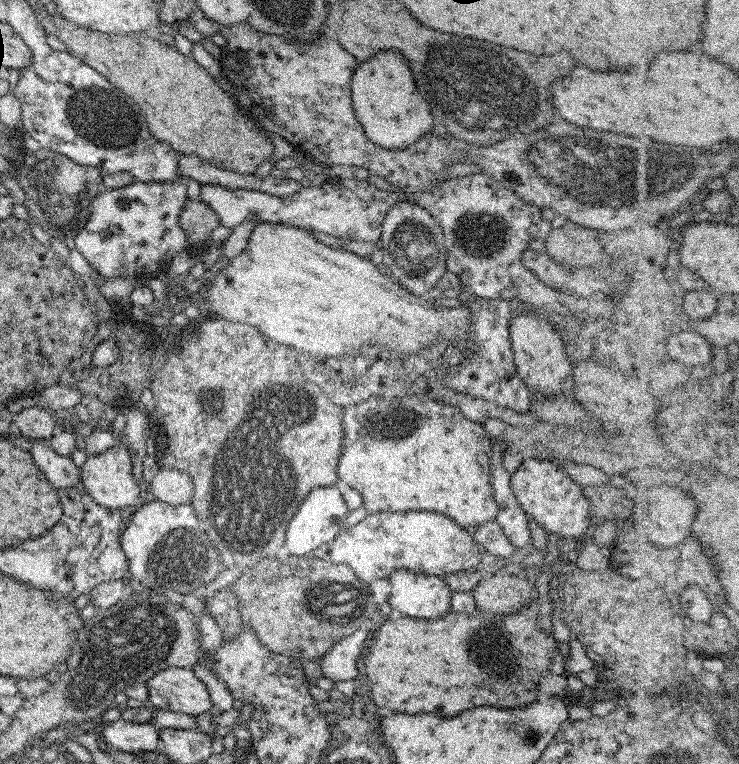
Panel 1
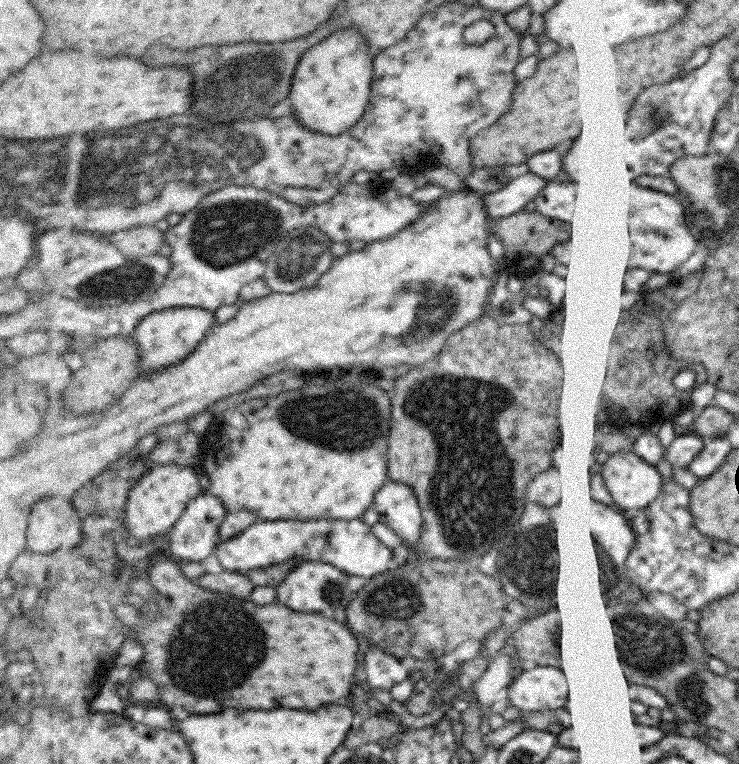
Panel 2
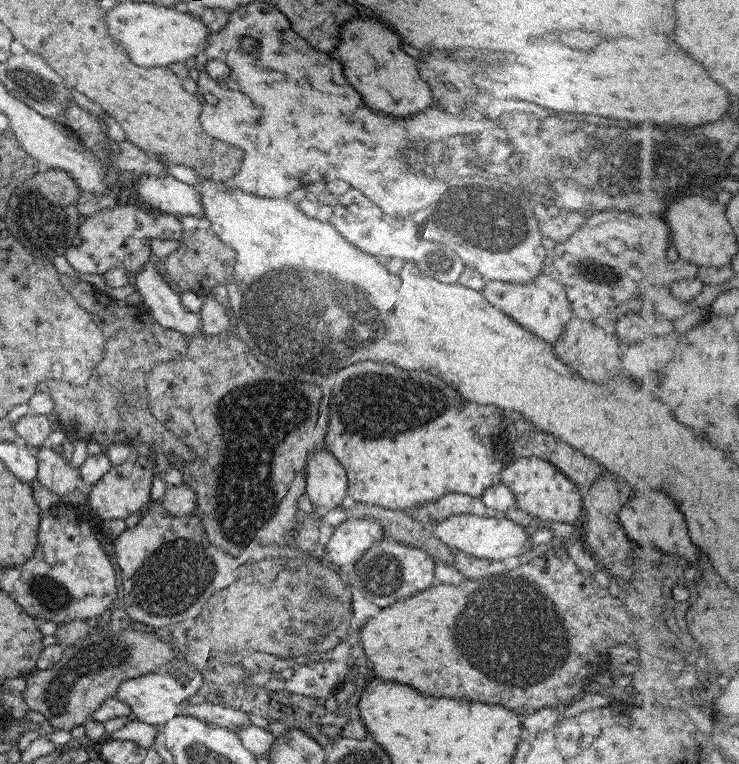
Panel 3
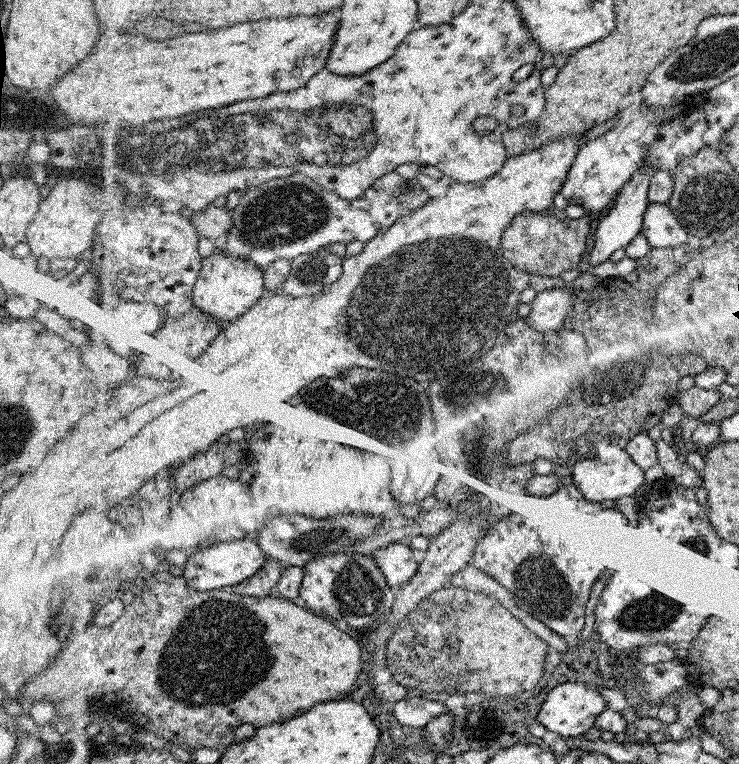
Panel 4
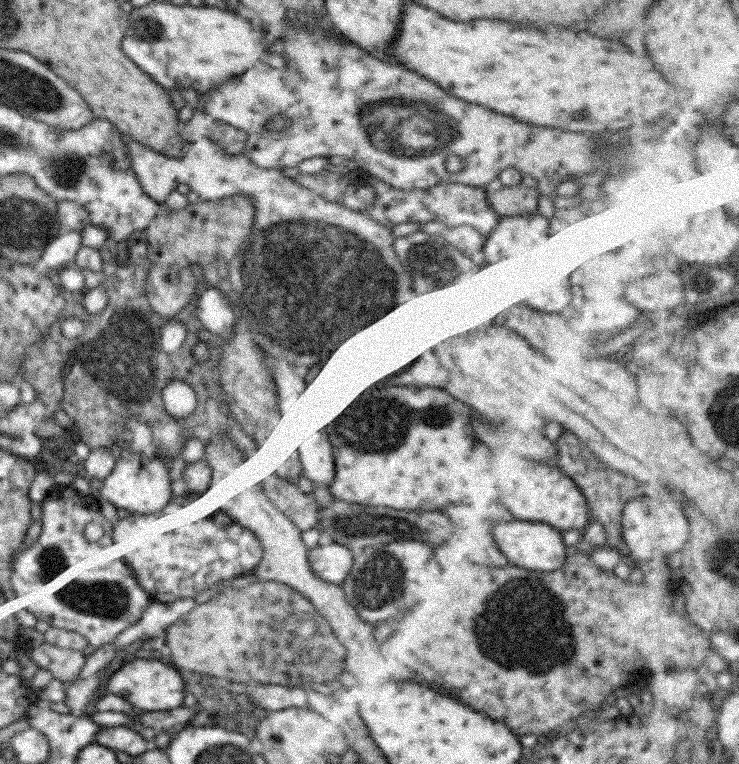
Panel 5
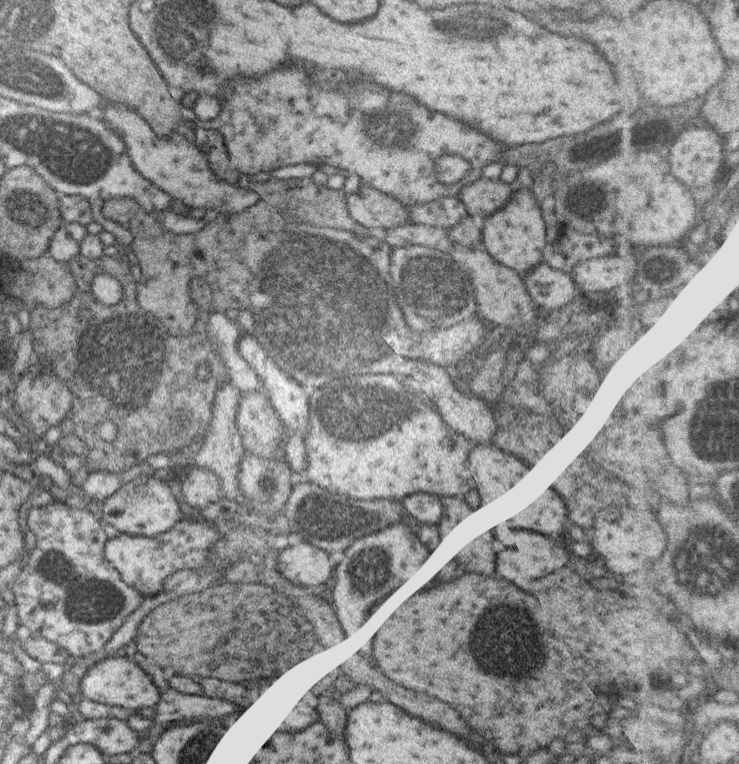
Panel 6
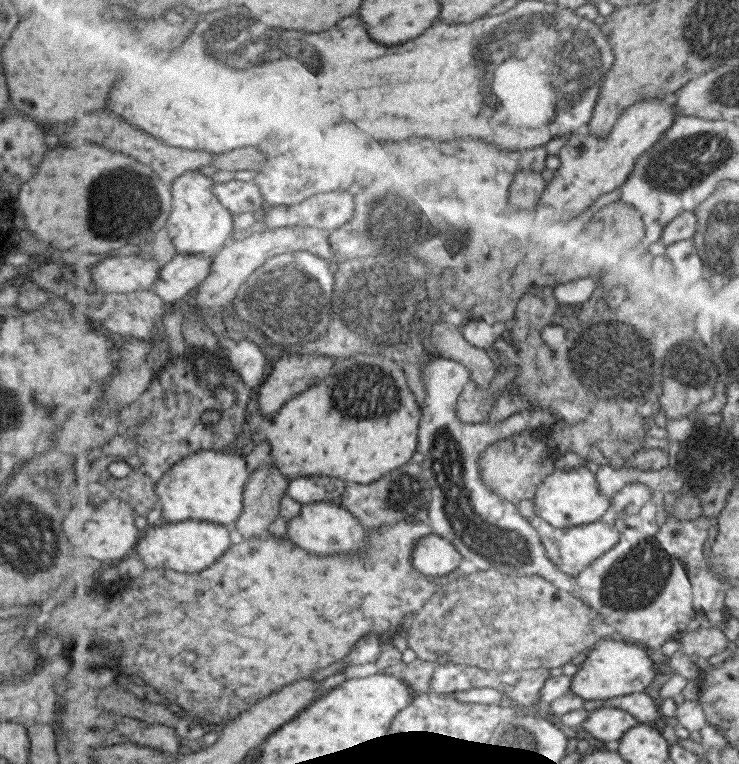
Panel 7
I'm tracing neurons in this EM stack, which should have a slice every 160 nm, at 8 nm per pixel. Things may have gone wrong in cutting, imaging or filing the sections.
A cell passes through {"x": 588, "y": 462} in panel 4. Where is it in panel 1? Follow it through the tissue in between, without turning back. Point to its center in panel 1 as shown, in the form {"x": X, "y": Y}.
{"x": 108, "y": 478}

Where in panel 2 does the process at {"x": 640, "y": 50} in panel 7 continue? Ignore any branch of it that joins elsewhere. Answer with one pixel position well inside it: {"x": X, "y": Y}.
{"x": 556, "y": 103}

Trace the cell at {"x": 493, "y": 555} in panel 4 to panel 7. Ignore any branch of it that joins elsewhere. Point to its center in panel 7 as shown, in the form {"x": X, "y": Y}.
{"x": 573, "y": 549}

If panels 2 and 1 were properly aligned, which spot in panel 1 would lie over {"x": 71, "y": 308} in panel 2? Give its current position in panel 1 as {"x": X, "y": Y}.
{"x": 626, "y": 307}

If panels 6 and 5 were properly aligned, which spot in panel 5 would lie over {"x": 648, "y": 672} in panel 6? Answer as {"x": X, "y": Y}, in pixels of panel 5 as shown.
{"x": 662, "y": 662}

